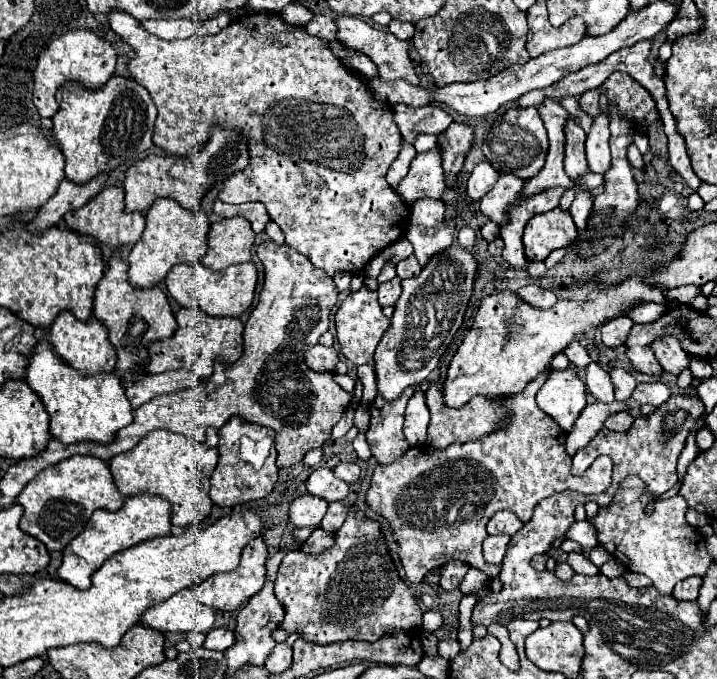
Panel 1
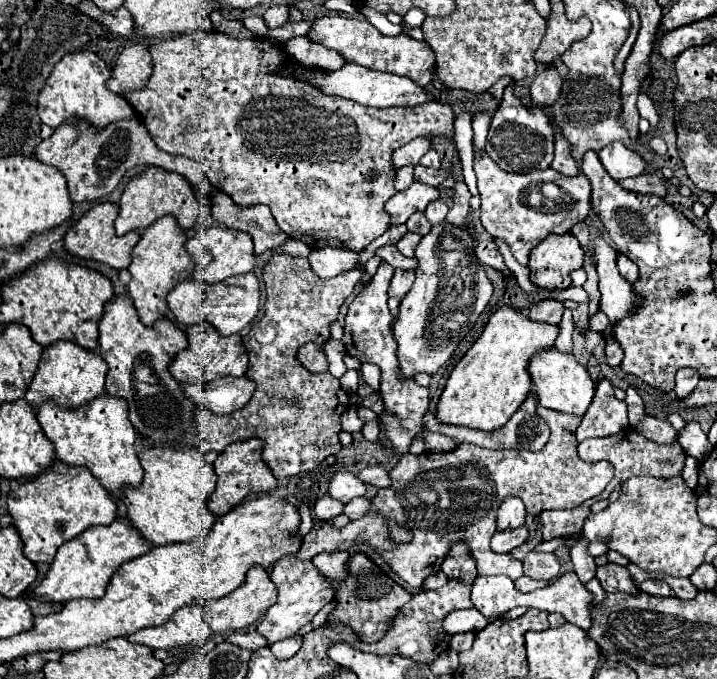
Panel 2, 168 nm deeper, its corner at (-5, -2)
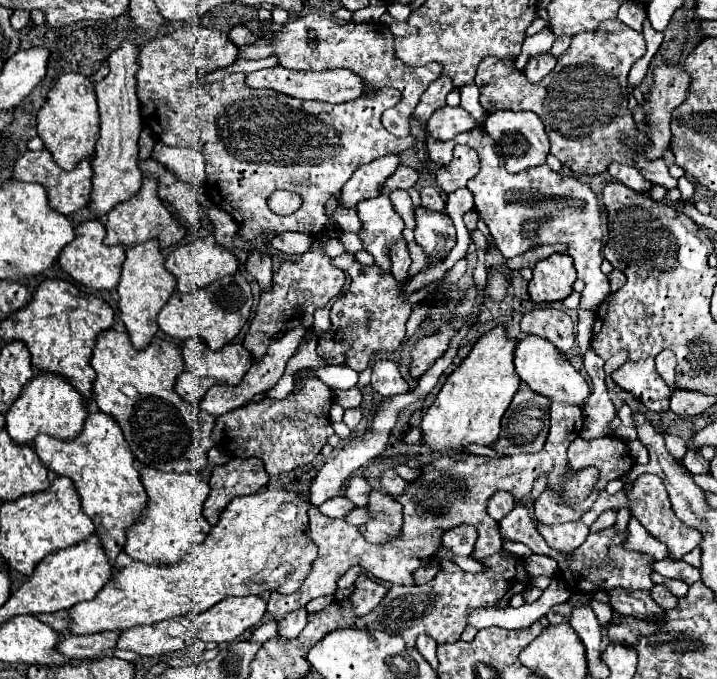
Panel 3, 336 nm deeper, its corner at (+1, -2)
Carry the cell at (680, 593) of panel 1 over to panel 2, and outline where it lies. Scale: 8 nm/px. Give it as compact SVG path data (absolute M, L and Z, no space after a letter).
M668 576L668 584L672 586L674 596L678 596L678 598L696 598L696 594L698 594L698 590L696 590L696 586L692 586L690 578Z

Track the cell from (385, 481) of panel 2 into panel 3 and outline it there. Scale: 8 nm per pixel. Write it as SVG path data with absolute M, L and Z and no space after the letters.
M386 470L384 476L380 478L380 482L382 482L382 490L388 492L388 494L392 494L392 496L404 494L404 490L408 486L408 482L404 478L400 478L394 470Z

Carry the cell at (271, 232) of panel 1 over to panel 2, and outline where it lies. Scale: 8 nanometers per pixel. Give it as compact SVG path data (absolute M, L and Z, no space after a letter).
M291 239L280 246L280 249L288 255L294 257L307 258L311 253L311 248L304 242Z

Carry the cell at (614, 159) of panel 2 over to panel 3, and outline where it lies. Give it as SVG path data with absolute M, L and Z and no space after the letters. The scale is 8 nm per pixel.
M610 164L610 168L608 168L608 172L610 172L610 176L614 178L614 180L618 180L618 182L622 182L624 186L628 186L628 188L632 188L632 190L636 190L636 192L648 192L648 190L652 190L652 182L648 182L636 168L632 168L632 166L624 166L624 164Z

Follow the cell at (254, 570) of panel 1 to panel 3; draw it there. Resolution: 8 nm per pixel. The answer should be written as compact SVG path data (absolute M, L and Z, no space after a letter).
M258 596L224 598L194 620L196 638L202 642L232 642L244 630L256 626L266 612L266 602Z

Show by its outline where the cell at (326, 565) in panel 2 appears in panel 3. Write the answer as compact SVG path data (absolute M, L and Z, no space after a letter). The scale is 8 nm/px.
M354 566L354 568L350 568L340 580L338 580L338 586L340 588L350 588L354 582L356 582L356 578L362 574L362 568L358 568L358 566Z

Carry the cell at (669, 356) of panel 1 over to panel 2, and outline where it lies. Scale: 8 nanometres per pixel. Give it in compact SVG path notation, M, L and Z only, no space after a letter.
M686 366L686 368L680 368L680 370L676 372L676 388L674 388L676 396L678 396L678 398L688 396L688 394L696 388L698 380L700 380L700 376L696 374L696 370L692 370L692 368L688 368L688 366Z

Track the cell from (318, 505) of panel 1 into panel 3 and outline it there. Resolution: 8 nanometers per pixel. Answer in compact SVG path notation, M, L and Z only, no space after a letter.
M336 496L336 498L330 498L326 500L322 506L320 506L320 512L328 518L344 518L348 512L352 512L356 506L346 498L346 496Z

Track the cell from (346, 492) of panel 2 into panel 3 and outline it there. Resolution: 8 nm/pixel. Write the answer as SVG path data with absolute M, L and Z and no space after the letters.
M352 476L352 478L348 480L348 486L346 486L346 490L344 490L344 496L350 498L356 506L366 506L370 492L372 492L372 486L370 486L364 478Z

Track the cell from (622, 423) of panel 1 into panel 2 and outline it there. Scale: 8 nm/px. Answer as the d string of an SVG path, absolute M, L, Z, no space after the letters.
M650 414L644 416L644 422L640 422L640 426L632 426L632 430L644 434L648 440L654 440L658 444L668 444L676 440L676 430L670 426L670 422L658 420Z

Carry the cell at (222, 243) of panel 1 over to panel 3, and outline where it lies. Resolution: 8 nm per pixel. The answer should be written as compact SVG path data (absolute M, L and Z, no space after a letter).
M206 236L206 238L200 238L192 244L186 244L186 246L178 246L176 250L172 250L164 262L166 270L176 278L176 290L178 292L194 292L194 290L200 290L204 286L208 286L210 282L214 280L220 280L228 274L236 274L238 272L238 260L232 256L232 252L228 252L226 248L218 246L214 242L212 236Z

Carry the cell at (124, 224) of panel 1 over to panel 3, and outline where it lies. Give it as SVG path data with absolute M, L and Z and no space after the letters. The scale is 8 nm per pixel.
M98 220L82 222L76 228L76 238L64 246L64 250L58 256L60 268L70 274L78 284L92 288L92 290L114 290L120 280L120 270L124 262L124 246L104 246L104 224Z

